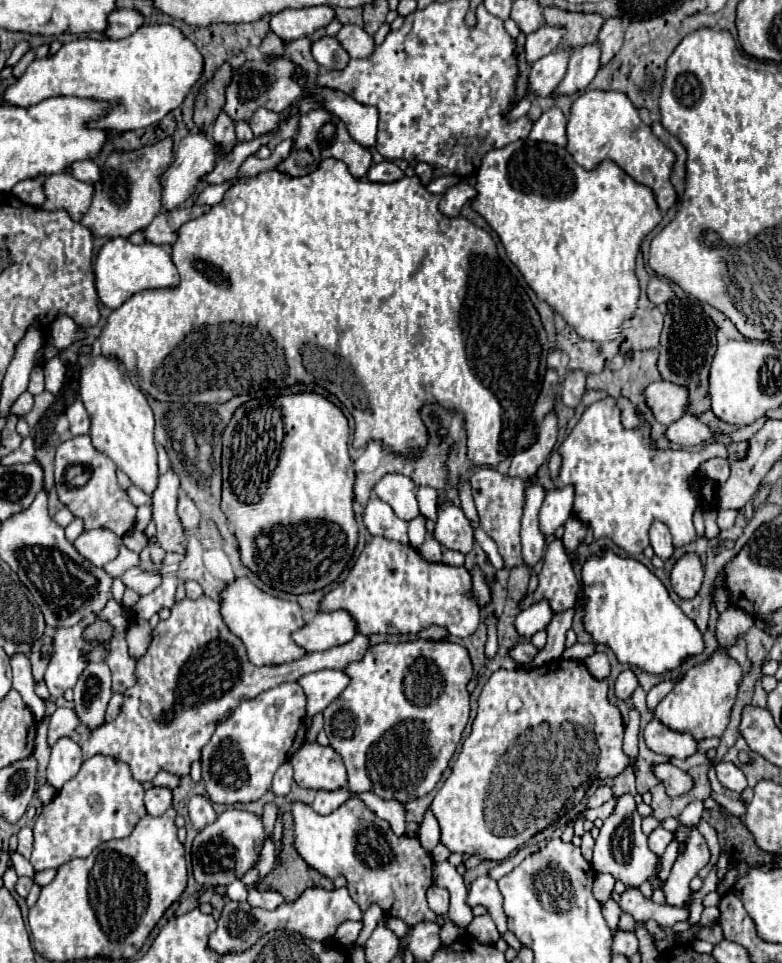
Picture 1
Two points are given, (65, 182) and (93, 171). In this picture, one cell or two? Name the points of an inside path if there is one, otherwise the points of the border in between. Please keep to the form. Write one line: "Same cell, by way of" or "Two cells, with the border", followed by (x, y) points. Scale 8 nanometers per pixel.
Two cells, with the border (69, 171), (70, 174), (74, 176), (74, 178), (77, 178), (82, 182), (93, 183)

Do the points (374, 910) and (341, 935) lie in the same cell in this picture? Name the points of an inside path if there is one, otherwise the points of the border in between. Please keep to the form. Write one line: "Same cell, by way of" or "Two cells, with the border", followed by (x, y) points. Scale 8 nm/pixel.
Two cells, with the border (354, 945), (354, 942), (356, 942), (358, 936), (360, 936), (360, 934), (363, 932), (363, 921)

